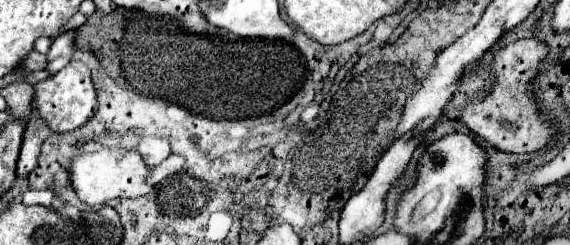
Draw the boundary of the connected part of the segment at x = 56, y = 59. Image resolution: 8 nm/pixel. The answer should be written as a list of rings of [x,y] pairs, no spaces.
[[[69,29],[53,41],[51,51],[47,53],[47,59],[49,59],[47,69],[51,71],[51,75],[55,75],[59,69],[63,69],[71,61],[73,51],[75,51],[75,31]]]

